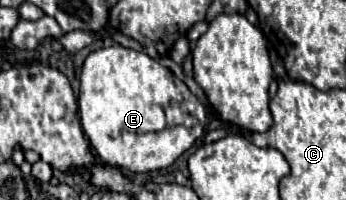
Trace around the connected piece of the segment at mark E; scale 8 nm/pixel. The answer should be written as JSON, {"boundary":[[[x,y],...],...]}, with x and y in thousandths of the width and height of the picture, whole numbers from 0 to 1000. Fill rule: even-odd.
{"boundary":[[[321,225],[257,265],[228,385],[234,625],[292,805],[379,865],[483,845],[564,725],[598,625],[581,505],[540,425],[413,255]]]}

